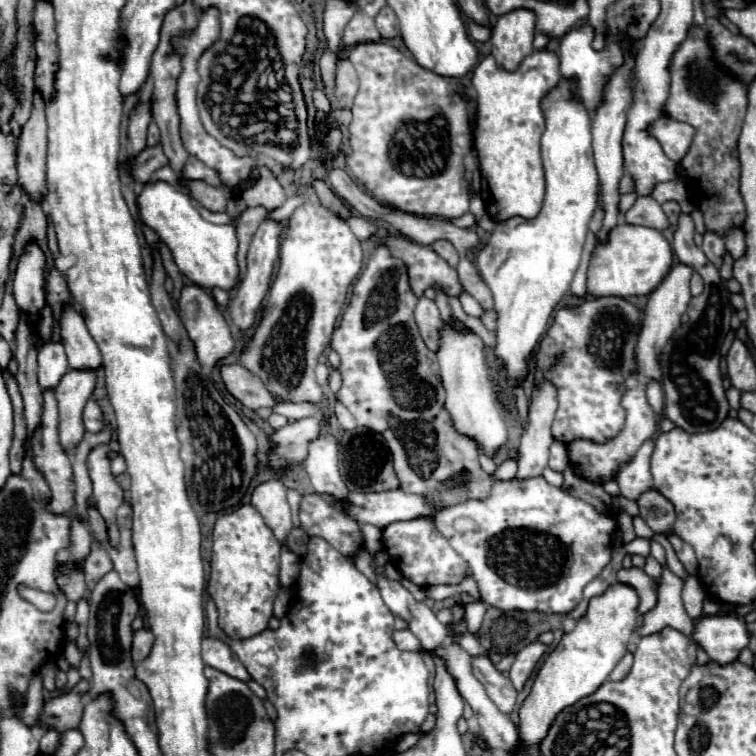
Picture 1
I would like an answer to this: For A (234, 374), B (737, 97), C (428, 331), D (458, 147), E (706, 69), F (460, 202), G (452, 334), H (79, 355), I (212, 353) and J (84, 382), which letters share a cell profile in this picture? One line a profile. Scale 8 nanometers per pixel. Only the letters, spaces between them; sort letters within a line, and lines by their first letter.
A
B E
C
D F
G
H
I
J

